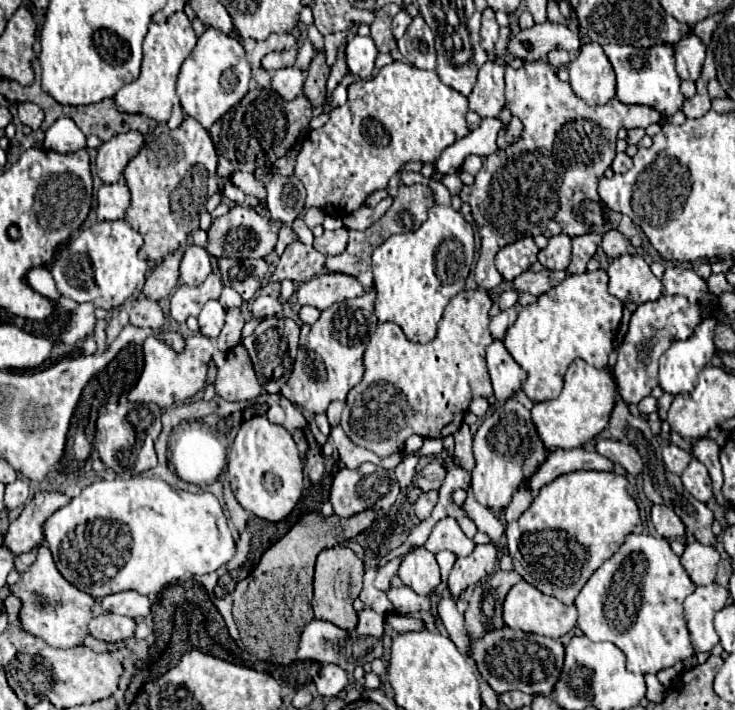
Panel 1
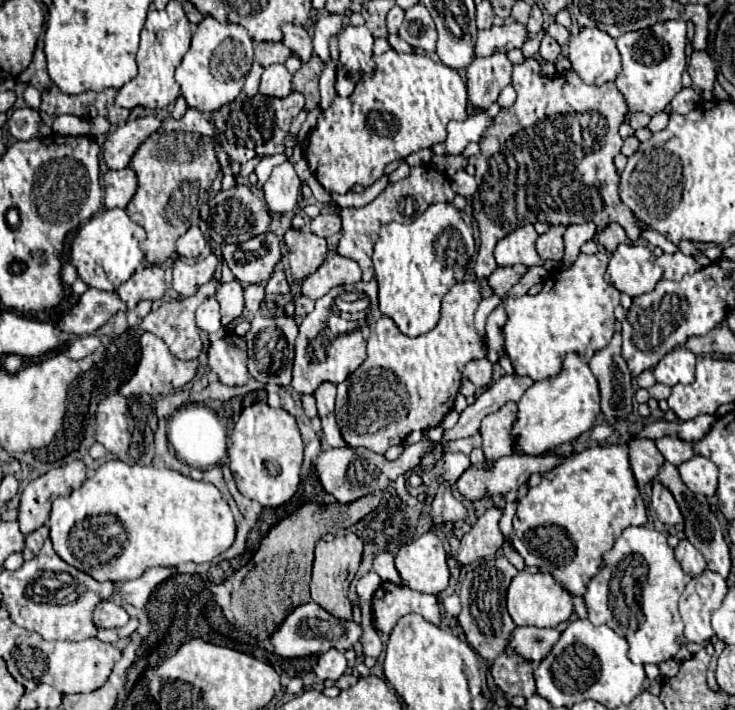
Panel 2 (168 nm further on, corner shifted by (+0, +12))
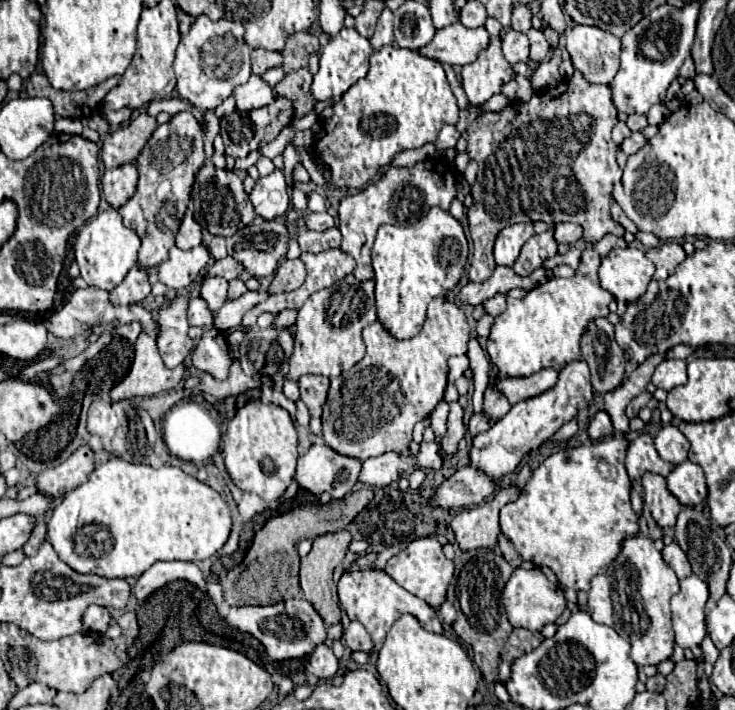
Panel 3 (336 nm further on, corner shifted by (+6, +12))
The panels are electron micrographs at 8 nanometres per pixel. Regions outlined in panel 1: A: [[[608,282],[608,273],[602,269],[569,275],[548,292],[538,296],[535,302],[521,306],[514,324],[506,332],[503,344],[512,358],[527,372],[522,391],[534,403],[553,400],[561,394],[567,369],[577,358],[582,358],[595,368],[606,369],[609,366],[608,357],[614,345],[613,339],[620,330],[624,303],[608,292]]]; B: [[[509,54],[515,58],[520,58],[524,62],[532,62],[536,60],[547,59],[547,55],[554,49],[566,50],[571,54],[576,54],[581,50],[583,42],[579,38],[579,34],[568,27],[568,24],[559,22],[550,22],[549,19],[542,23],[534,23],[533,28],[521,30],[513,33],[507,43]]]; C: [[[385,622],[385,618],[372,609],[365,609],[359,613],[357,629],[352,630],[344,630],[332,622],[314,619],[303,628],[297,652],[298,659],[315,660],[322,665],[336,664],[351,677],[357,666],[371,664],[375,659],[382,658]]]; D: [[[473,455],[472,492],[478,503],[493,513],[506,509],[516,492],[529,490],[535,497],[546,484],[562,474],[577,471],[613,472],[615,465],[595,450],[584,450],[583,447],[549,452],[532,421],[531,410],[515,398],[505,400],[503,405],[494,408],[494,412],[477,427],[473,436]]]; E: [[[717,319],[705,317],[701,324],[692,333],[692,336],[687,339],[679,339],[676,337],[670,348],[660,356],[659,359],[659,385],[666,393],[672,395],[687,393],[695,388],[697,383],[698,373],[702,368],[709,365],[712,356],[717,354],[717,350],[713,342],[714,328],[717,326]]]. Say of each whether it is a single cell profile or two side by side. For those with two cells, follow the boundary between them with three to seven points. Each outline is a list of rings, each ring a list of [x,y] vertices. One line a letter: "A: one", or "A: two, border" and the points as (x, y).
A: one
B: one
C: one
D: two, border (549, 452), (543, 462), (526, 481), (528, 489)
E: one

